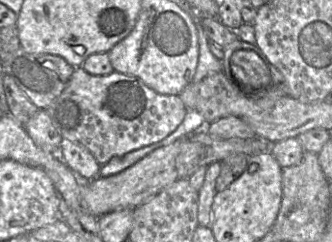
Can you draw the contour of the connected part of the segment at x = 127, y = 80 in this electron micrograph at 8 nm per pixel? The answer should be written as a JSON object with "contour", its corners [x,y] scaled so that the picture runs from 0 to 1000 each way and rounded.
{"contour":[[[223,277],[193,372],[139,459],[187,566],[250,599],[301,682],[319,678],[343,645],[491,579],[536,529],[563,467],[539,393],[479,388],[419,322],[346,289],[298,314],[268,306],[247,277]]]}

